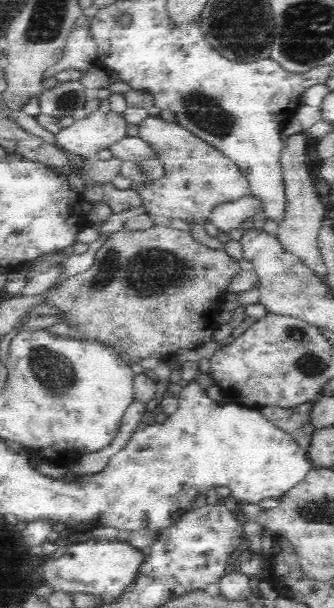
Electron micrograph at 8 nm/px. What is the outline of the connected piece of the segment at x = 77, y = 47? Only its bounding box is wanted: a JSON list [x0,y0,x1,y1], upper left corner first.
[41,26,96,82]

